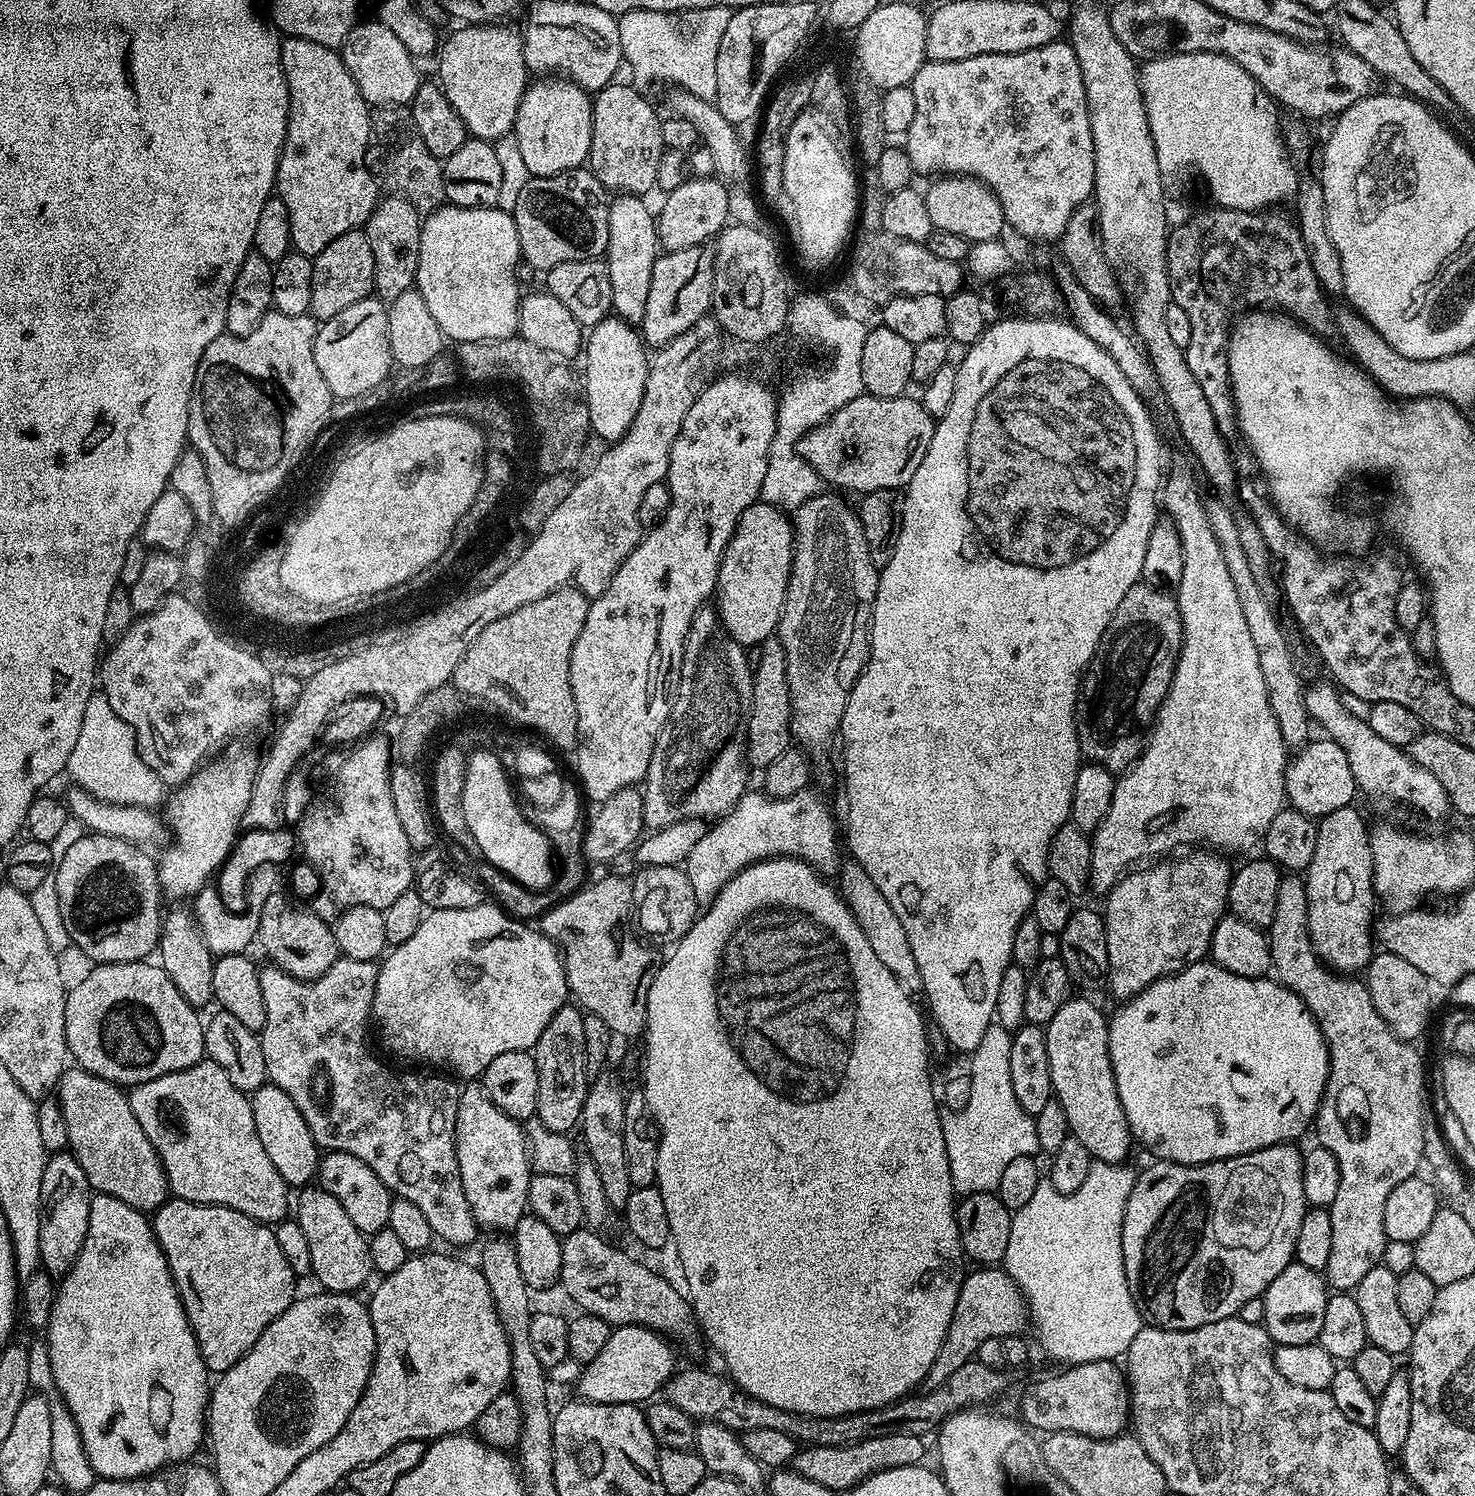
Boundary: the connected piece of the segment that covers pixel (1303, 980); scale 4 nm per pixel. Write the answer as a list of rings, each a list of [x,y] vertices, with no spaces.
[[[1284,878],[1281,879],[1278,886],[1278,906],[1274,909],[1274,922],[1268,936],[1268,945],[1270,945],[1270,954],[1272,955],[1272,968],[1280,983],[1284,984],[1294,994],[1298,994],[1298,998],[1302,998],[1302,1002],[1310,1010],[1310,1014],[1318,1022],[1318,1026],[1322,1030],[1324,1040],[1328,1043],[1328,1081],[1324,1087],[1324,1096],[1320,1100],[1320,1105],[1316,1111],[1316,1119],[1314,1121],[1314,1132],[1316,1128],[1316,1136],[1319,1147],[1330,1150],[1330,1154],[1334,1154],[1334,1158],[1338,1162],[1338,1194],[1334,1194],[1334,1202],[1328,1208],[1330,1214],[1330,1231],[1333,1236],[1330,1237],[1330,1262],[1322,1270],[1326,1277],[1327,1283],[1336,1290],[1355,1290],[1358,1282],[1362,1282],[1362,1277],[1369,1270],[1374,1270],[1374,1266],[1381,1263],[1384,1258],[1384,1247],[1388,1245],[1389,1238],[1384,1229],[1382,1222],[1382,1213],[1386,1210],[1386,1198],[1390,1198],[1391,1191],[1394,1186],[1398,1186],[1398,1182],[1406,1182],[1410,1177],[1417,1175],[1422,1168],[1423,1154],[1423,1118],[1426,1115],[1424,1109],[1424,1060],[1420,1057],[1420,1052],[1415,1047],[1415,1043],[1399,1040],[1390,1030],[1390,1026],[1386,1026],[1386,1022],[1382,1022],[1382,1018],[1378,1014],[1378,1010],[1374,1010],[1374,1002],[1370,1002],[1370,990],[1367,983],[1363,979],[1353,978],[1348,974],[1341,974],[1328,967],[1316,953],[1316,947],[1312,944],[1312,939],[1308,933],[1308,895],[1304,889],[1304,881],[1300,878]]]

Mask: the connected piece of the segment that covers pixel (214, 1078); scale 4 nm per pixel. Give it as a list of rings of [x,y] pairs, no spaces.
[[[205,1058],[186,1070],[135,1085],[128,1092],[128,1101],[130,1110],[134,1110],[134,1118],[138,1118],[138,1126],[146,1130],[146,1138],[150,1138],[160,1156],[168,1187],[175,1199],[238,1210],[258,1223],[269,1226],[279,1224],[289,1215],[290,1186],[282,1174],[278,1174],[274,1162],[270,1162],[254,1130],[252,1101],[242,1090],[238,1090],[238,1086],[234,1086],[234,1082],[230,1082],[230,1078],[226,1078],[226,1070],[222,1070],[222,1066]]]

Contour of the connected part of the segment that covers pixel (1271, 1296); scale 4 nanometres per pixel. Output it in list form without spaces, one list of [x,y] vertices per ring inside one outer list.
[[[1291,1263],[1270,1282],[1263,1294],[1264,1322],[1262,1327],[1277,1345],[1302,1346],[1315,1344],[1320,1339],[1322,1318],[1326,1315],[1326,1302],[1330,1295],[1325,1277],[1317,1269]]]

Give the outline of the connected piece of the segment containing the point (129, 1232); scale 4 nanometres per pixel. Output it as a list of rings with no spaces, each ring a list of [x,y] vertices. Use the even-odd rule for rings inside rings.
[[[93,1195],[90,1202],[90,1226],[86,1234],[86,1242],[74,1262],[74,1266],[59,1281],[55,1289],[56,1301],[53,1303],[53,1312],[50,1314],[46,1329],[48,1341],[48,1361],[50,1370],[54,1370],[54,1382],[72,1411],[74,1422],[78,1426],[78,1434],[82,1438],[82,1446],[86,1450],[86,1458],[90,1458],[90,1466],[96,1471],[97,1477],[105,1480],[130,1480],[151,1476],[175,1466],[191,1461],[192,1456],[200,1448],[200,1443],[206,1440],[206,1413],[210,1395],[210,1373],[202,1354],[198,1350],[198,1342],[188,1324],[186,1310],[180,1301],[180,1292],[172,1280],[168,1263],[160,1243],[152,1229],[151,1219],[137,1208],[131,1208],[113,1196]]]

